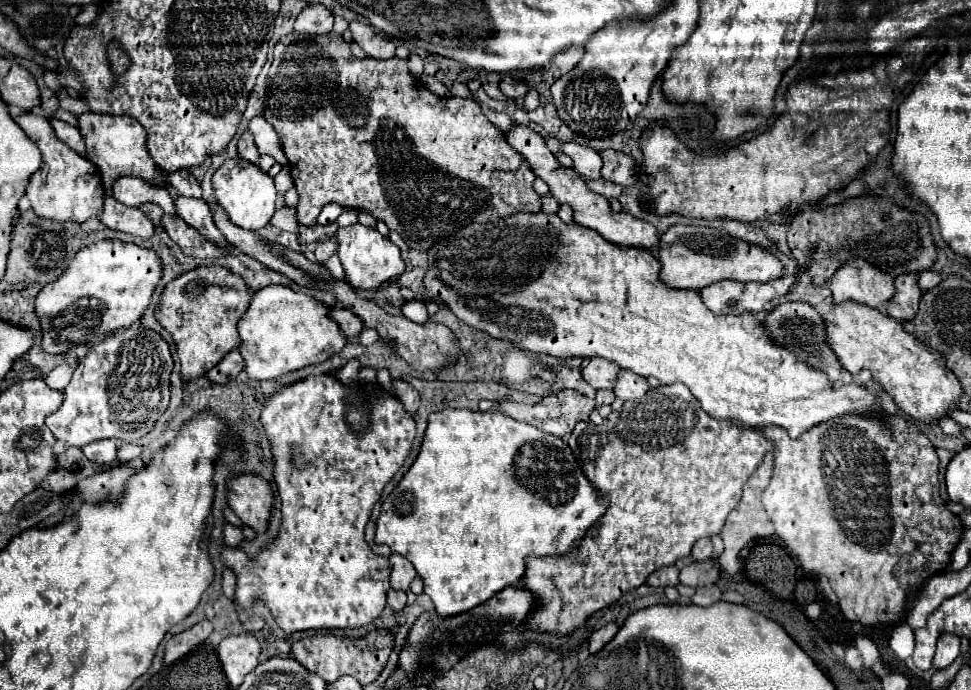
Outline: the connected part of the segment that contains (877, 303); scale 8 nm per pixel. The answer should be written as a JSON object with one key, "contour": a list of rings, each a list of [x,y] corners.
{"contour":[[[858,259],[840,267],[830,279],[834,303],[854,301],[874,309],[882,309],[894,297],[894,281],[870,263]]]}

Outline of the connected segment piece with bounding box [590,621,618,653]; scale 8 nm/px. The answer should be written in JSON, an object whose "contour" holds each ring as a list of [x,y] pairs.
{"contour":[[[610,621],[610,623],[606,623],[604,627],[600,627],[598,631],[594,631],[594,633],[590,635],[590,653],[596,653],[598,649],[602,649],[602,647],[616,635],[616,631],[618,631],[616,621]]]}

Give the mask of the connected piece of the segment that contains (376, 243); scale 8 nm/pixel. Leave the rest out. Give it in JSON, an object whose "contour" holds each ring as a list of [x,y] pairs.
{"contour":[[[356,223],[356,225],[340,227],[334,239],[338,241],[338,257],[346,271],[346,279],[350,285],[358,289],[374,289],[384,281],[388,281],[390,277],[400,275],[406,269],[406,263],[400,257],[400,249],[388,237],[380,235],[378,229]]]}

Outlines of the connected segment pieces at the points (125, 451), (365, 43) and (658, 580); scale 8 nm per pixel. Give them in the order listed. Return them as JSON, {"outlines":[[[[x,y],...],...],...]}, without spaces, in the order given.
{"outlines":[[[[123,444],[117,453],[117,459],[121,463],[130,461],[131,459],[140,456],[142,447],[136,444]]],[[[352,21],[350,23],[350,31],[354,41],[374,59],[390,59],[394,57],[394,43],[390,39],[386,39],[382,33],[378,33],[372,25],[360,23],[360,21]]],[[[670,565],[670,567],[660,567],[656,569],[650,577],[648,577],[648,585],[652,587],[666,587],[666,585],[678,585],[678,567]]]]}

